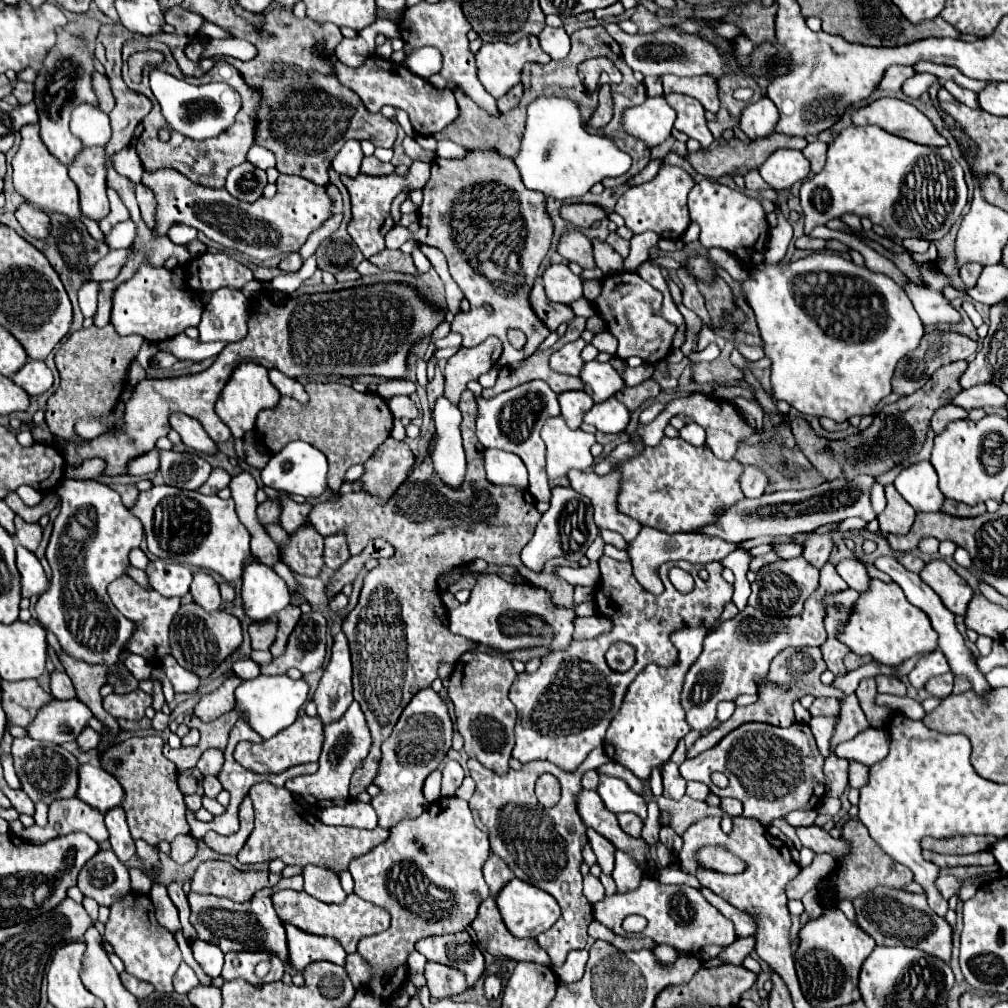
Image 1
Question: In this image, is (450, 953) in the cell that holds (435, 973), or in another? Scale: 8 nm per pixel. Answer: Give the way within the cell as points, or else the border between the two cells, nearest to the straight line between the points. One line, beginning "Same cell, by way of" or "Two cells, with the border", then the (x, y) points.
Two cells, with the border (427, 962), (438, 962), (442, 965), (447, 965), (448, 967), (458, 969), (458, 971), (462, 972), (463, 976), (465, 976), (467, 990)

